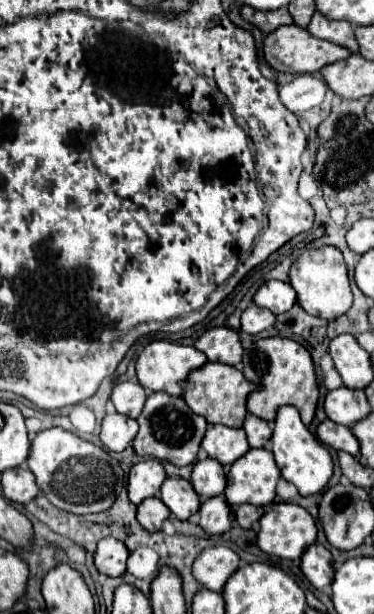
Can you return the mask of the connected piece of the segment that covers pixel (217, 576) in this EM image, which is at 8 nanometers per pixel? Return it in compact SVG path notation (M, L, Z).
M209 547L195 559L193 563L193 575L195 579L211 589L211 591L223 591L227 579L237 571L239 567L239 555L231 551L229 547Z

